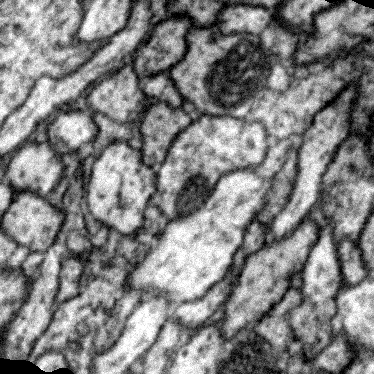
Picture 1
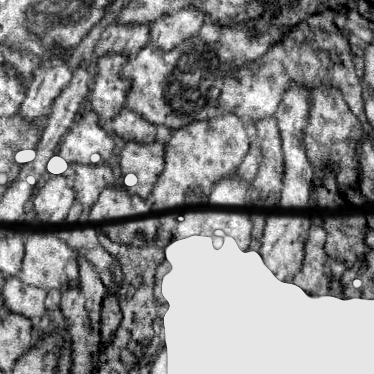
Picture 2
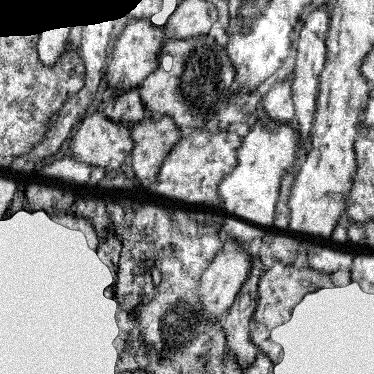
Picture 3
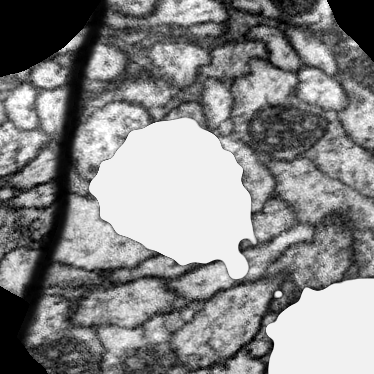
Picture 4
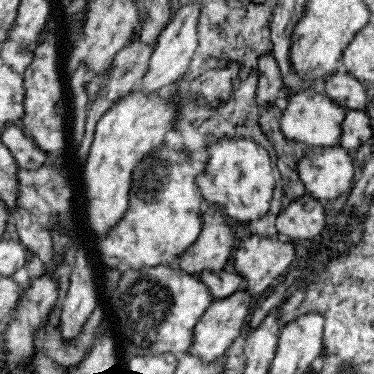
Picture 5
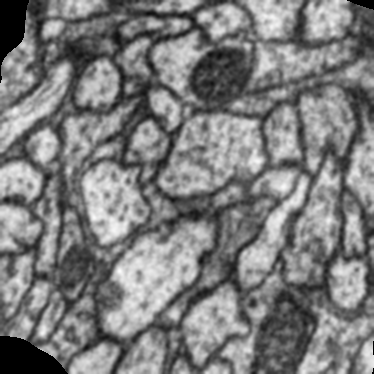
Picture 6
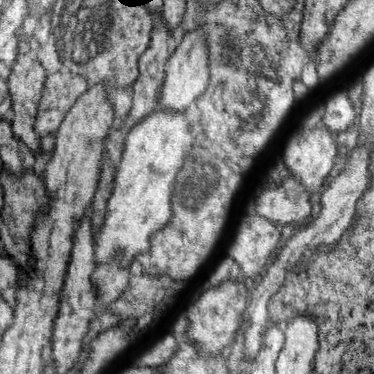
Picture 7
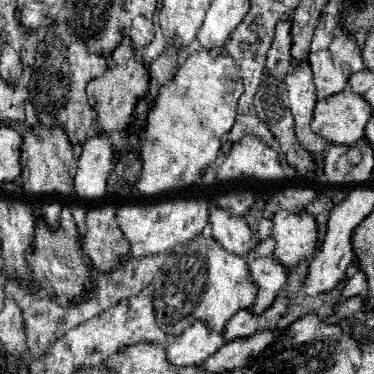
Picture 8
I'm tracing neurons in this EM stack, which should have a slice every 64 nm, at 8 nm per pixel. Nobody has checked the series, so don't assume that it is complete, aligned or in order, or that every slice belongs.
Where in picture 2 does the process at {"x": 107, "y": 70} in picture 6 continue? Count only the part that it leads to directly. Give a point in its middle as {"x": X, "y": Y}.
{"x": 86, "y": 144}

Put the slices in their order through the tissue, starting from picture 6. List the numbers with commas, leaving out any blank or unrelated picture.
6, 8, 4, 2, 1, 5, 7, 3

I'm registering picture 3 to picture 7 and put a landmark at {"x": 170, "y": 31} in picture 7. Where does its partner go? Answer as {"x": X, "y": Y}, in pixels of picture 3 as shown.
{"x": 229, "y": 334}

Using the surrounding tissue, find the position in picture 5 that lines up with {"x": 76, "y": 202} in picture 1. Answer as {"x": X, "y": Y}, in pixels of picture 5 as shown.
{"x": 279, "y": 146}

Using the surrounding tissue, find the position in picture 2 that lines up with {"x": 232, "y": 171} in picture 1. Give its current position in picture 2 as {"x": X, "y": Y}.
{"x": 223, "y": 172}

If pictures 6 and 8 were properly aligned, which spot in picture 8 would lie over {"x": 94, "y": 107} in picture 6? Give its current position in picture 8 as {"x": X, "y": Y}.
{"x": 298, "y": 216}

